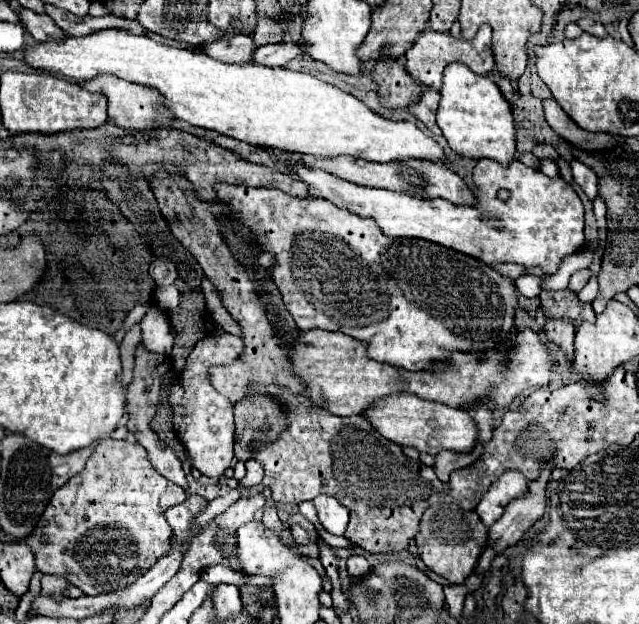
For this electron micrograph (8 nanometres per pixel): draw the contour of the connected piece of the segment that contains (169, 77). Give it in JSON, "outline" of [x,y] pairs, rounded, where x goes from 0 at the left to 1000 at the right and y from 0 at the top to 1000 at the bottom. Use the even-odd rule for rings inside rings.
{"outline":[[[161,46],[130,59],[102,59],[95,69],[55,69],[39,75],[39,101],[52,111],[95,117],[121,133],[146,127],[152,120],[180,120],[186,127],[227,136],[243,143],[255,155],[255,168],[271,181],[271,188],[286,191],[305,204],[333,207],[346,216],[365,220],[371,226],[383,226],[412,239],[437,239],[459,245],[484,245],[496,252],[524,252],[524,248],[549,248],[565,252],[571,258],[606,261],[618,255],[668,255],[690,258],[693,239],[668,220],[659,207],[653,207],[640,194],[606,194],[574,175],[559,155],[484,120],[462,117],[443,107],[415,107],[402,101],[387,104],[358,104],[336,98],[333,91],[296,79],[264,75],[258,69],[246,69],[230,56],[208,56],[196,46]]]}

